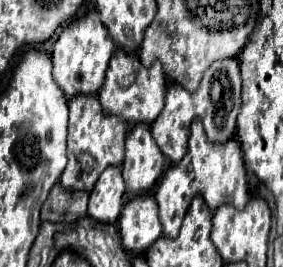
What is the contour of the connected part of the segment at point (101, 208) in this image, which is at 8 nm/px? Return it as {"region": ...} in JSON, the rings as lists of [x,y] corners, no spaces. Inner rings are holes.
{"region":[[[108,166],[90,192],[88,214],[100,222],[114,224],[124,206],[124,178],[120,166]]]}

